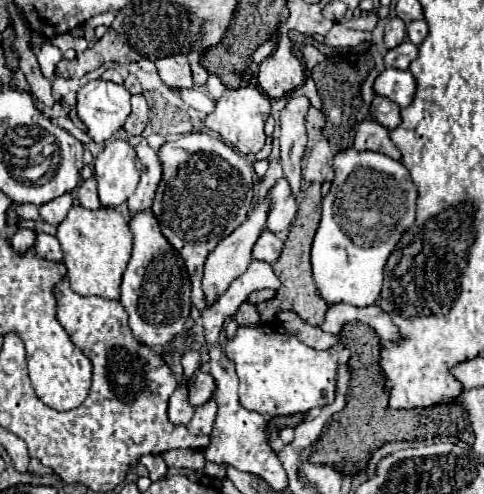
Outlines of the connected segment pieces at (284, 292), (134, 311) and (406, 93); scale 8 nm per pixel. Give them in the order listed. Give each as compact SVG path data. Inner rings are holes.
M313 182L303 192L303 200L299 204L297 218L295 218L293 226L289 228L289 236L285 240L285 248L283 248L279 260L273 264L273 270L275 270L275 274L281 280L281 288L277 290L277 294L271 300L257 304L257 312L259 312L263 324L265 322L273 322L273 318L275 318L275 314L279 310L293 310L293 312L299 314L299 318L303 322L313 324L313 326L321 326L323 324L323 318L325 318L325 312L327 312L327 304L317 296L317 286L313 282L311 262L309 262L311 242L313 242L313 236L315 236L319 220L321 220L321 200L323 200L323 196L321 196L321 184Z
M151 210L135 214L129 222L129 228L133 232L133 254L131 254L131 260L129 260L127 270L123 274L123 280L121 280L119 302L123 304L123 308L129 314L129 326L131 326L131 332L135 334L135 338L139 338L139 342L145 342L149 348L163 348L175 336L185 332L185 322L187 322L189 310L191 310L191 282L189 282L189 276L185 270L183 258L165 240L165 236L161 234L159 224L157 224Z
M387 68L385 72L381 72L377 76L373 90L375 90L375 94L387 96L389 100L393 100L401 108L405 108L411 104L411 100L415 96L415 78L409 70Z

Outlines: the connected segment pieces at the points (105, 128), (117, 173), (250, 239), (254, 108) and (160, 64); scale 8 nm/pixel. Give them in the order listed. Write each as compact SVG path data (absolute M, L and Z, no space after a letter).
M101 78L79 90L77 114L95 142L103 144L123 128L123 122L131 112L129 98L131 94L123 84L105 82Z
M109 142L95 158L95 180L101 206L115 208L123 204L137 188L139 168L139 158L129 142Z
M265 198L257 206L253 206L247 222L243 222L235 232L231 232L225 240L221 240L217 244L217 248L207 256L207 260L205 260L205 272L203 272L203 282L201 282L201 288L205 292L205 302L207 304L213 304L231 286L231 282L237 276L241 276L247 270L247 266L251 264L251 260L253 260L251 248L253 248L255 240L259 238L259 234L265 230L267 212L269 212L269 200Z
M245 86L237 90L225 90L223 96L215 102L215 110L207 114L205 126L213 132L219 132L221 138L241 154L255 154L265 146L263 124L269 114L271 114L269 98L257 86Z
M175 54L167 58L157 58L155 66L159 70L161 80L169 88L193 88L193 78L191 78L191 68L187 62L185 54Z

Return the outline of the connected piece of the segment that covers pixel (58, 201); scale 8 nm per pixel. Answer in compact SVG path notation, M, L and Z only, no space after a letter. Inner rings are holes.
M63 194L63 196L59 196L59 198L55 198L55 200L39 206L41 220L43 220L43 222L49 222L49 224L53 224L53 226L59 226L59 224L63 222L63 218L67 216L71 204L73 204L71 196L69 196L69 194Z

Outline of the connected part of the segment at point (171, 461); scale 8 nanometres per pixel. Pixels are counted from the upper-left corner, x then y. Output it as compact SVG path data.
M176 449L169 450L163 454L163 460L169 468L189 468L193 470L199 478L205 476L205 458L203 458L203 450Z

